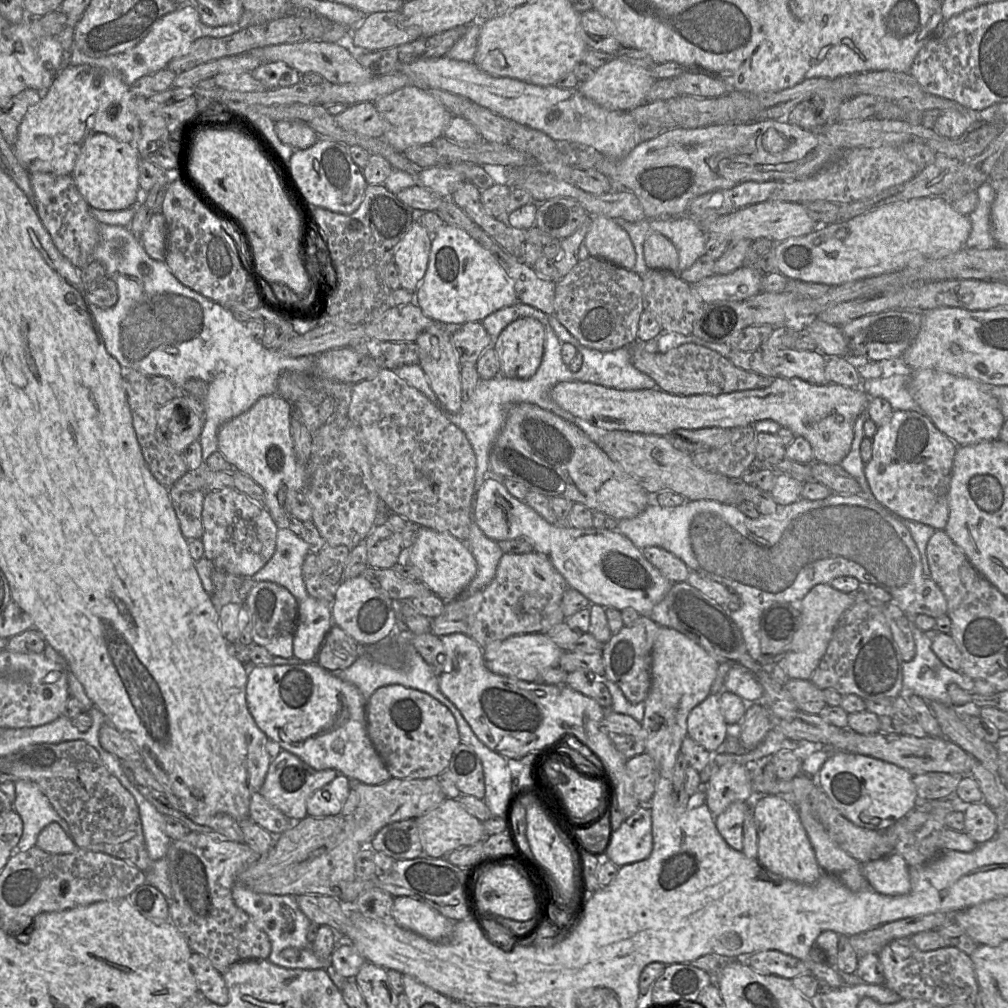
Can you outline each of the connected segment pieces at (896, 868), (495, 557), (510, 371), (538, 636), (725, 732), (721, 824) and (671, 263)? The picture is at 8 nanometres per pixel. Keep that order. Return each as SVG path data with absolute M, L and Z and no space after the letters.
M894 852L863 864L863 875L870 888L882 895L905 895L911 889L909 866L902 856Z
M475 521L471 524L466 545L477 563L476 575L462 594L470 596L483 589L492 581L504 553L498 542L486 537Z
M519 318L493 340L499 373L507 378L528 379L538 370L544 353L545 330L535 318Z
M528 633L510 636L498 644L491 644L487 646L483 650L485 665L491 672L526 682L540 681L540 676L544 672L546 672L548 669L558 667L561 655L564 652L545 633Z
M710 694L689 714L688 736L711 753L716 753L730 733L719 704L719 695Z
M751 802L734 803L715 817L719 833L727 844L736 851L743 849L743 825L751 806Z
M660 233L650 234L644 243L648 269L678 273L678 252L673 243Z

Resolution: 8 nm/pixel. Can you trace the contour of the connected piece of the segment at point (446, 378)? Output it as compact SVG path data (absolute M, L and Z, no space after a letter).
M434 324L420 333L414 341L418 348L418 365L424 371L429 385L441 406L449 413L457 413L462 406L460 364L452 345L450 327Z

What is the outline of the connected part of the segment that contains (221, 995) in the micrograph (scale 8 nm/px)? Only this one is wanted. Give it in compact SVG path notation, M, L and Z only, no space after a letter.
M195 952L191 954L189 966L197 983L197 991L211 1003L226 1005L229 994L223 974L220 974L207 958Z

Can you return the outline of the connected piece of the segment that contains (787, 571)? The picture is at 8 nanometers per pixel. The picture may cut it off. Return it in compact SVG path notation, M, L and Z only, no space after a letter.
M866 412L859 415L854 423L854 437L848 455L839 465L853 476L860 485L860 493L841 495L831 493L819 500L800 498L788 505L778 505L777 509L767 515L752 519L744 515L735 505L715 500L686 501L675 507L662 507L651 497L648 506L639 515L618 521L617 530L626 536L639 549L649 546L661 547L681 559L690 570L696 571L705 578L726 585L740 597L738 610L729 613L740 629L747 651L758 662L760 649L760 620L766 608L776 602L791 605L798 604L817 584L829 584L841 576L855 577L862 585L878 586L891 594L894 603L906 614L916 645L915 657L903 664L904 693L920 696L927 702L938 701L947 706L953 705L958 715L968 714L981 716L981 708L975 703L954 705L948 694L948 686L956 684L961 689L975 694L974 681L961 671L948 668L933 652L931 641L914 622L918 614L913 613L913 601L917 589L925 578L931 578L931 571L926 554L927 544L936 529L930 525L912 520L901 520L874 498L865 476L865 464L861 458L860 445L864 439Z

